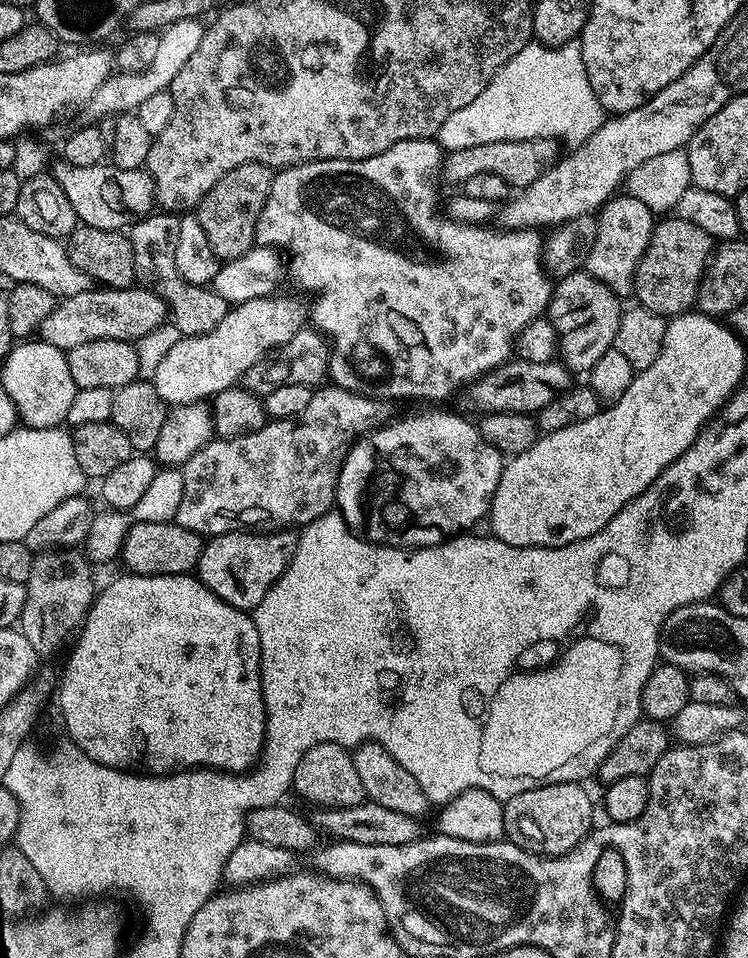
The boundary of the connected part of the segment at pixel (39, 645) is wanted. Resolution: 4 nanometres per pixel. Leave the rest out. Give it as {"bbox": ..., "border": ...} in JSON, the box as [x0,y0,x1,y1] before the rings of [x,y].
{"bbox":[18,550,98,657],"border":[[[48,550],[36,556],[34,571],[26,585],[26,606],[22,608],[18,627],[30,646],[34,646],[37,657],[54,655],[83,628],[98,591],[91,567],[93,565],[76,550]]]}

